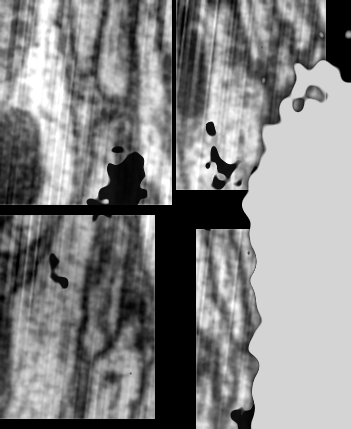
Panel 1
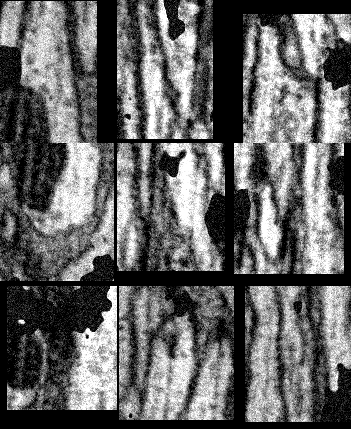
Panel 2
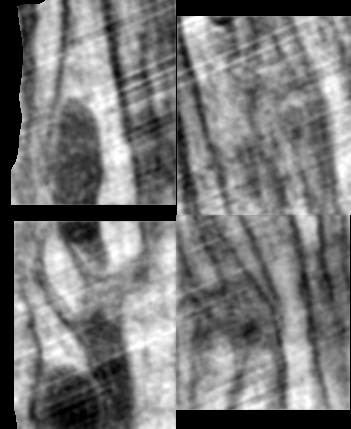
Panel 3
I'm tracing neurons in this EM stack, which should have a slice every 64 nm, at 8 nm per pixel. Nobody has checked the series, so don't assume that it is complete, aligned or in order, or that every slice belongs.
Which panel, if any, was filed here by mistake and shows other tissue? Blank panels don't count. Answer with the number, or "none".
none

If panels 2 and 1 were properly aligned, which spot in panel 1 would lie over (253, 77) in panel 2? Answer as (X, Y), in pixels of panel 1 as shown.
(199, 81)

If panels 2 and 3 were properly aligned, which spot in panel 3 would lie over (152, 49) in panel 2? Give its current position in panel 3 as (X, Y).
(184, 76)

